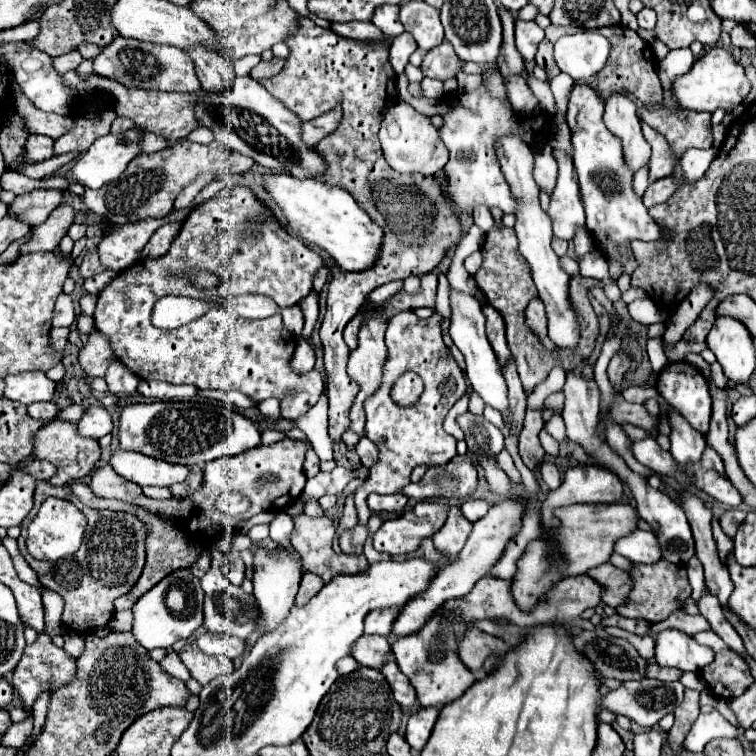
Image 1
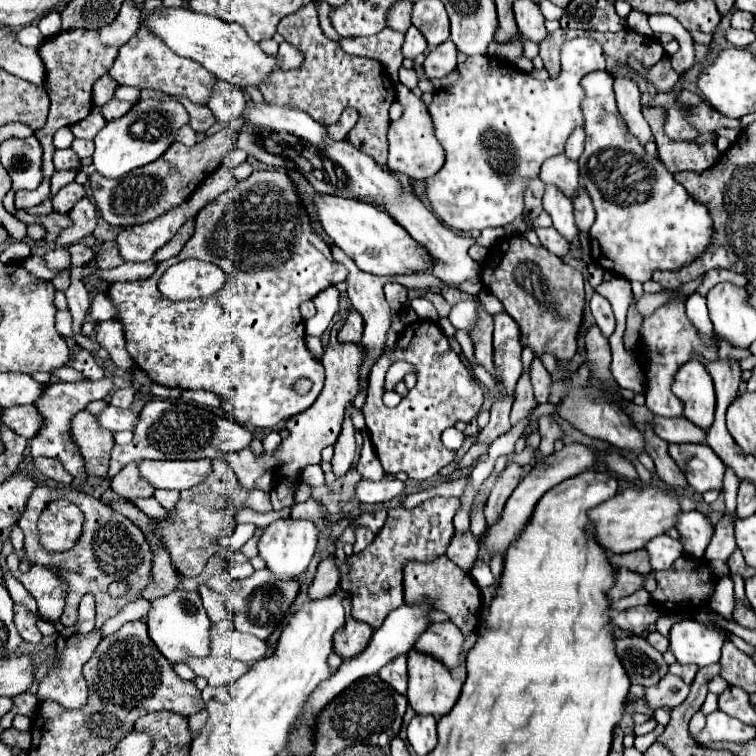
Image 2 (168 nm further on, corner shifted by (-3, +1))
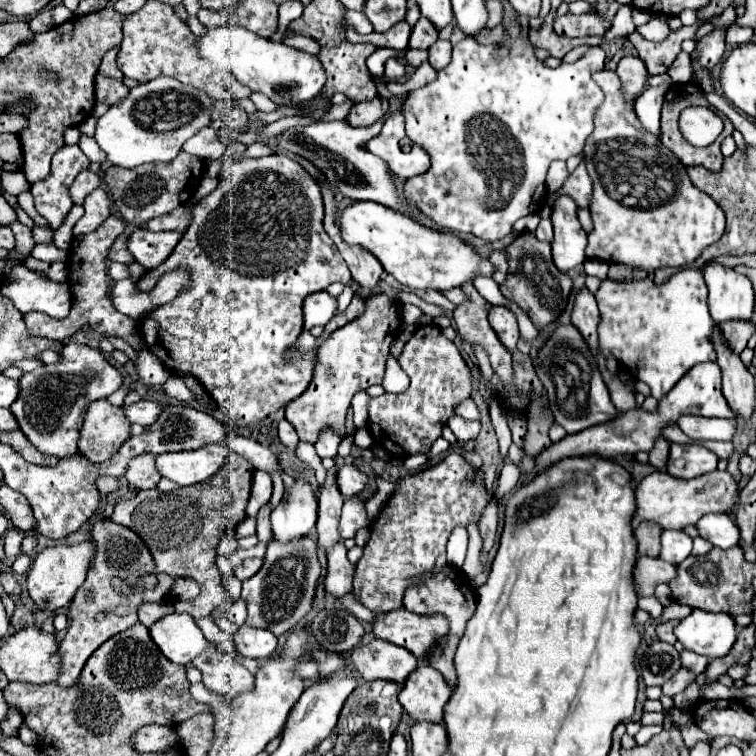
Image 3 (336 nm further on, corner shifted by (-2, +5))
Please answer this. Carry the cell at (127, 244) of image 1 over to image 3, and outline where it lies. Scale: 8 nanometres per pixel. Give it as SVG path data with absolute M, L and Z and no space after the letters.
M144 227L134 231L128 239L128 249L134 255L136 263L140 263L146 271L156 269L170 253L174 251L174 245L182 239L180 231L162 231L162 233L150 233Z

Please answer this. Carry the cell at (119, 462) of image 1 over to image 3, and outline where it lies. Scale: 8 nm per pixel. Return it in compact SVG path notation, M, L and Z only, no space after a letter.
M204 445L186 453L162 453L156 459L156 467L162 477L186 487L210 479L218 473L230 453L228 445Z

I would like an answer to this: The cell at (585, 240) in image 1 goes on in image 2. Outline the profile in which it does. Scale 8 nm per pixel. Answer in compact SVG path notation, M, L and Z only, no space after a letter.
M581 187L581 193L575 197L573 205L575 205L575 225L577 225L579 233L587 233L595 221L595 211L593 211L591 199L583 187Z

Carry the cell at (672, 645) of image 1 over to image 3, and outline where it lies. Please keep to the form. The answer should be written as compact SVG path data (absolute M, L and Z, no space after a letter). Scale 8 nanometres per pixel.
M692 609L692 613L678 623L674 635L684 645L684 649L716 659L732 649L738 631L734 619L728 613Z

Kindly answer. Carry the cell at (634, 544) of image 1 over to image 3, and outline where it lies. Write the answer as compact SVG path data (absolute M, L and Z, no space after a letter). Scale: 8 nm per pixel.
M668 529L662 533L662 553L660 557L670 563L680 563L692 553L692 537L684 531Z

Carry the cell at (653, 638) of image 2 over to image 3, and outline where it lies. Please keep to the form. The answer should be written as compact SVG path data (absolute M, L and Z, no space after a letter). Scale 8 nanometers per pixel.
M672 619L672 621L666 621L666 623L660 623L656 627L656 633L658 633L658 639L666 641L666 643L676 643L676 635L672 633L672 629L678 625L678 619Z

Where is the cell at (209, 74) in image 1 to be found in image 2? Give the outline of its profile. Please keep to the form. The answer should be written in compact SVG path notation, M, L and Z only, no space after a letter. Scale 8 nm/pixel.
M223 79L215 81L213 93L207 101L207 107L213 111L219 123L229 123L233 119L239 119L245 111L245 95L241 87L235 87Z

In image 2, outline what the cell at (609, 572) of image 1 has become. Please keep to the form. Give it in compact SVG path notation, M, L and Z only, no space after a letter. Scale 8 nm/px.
M643 549L631 551L631 553L621 553L621 555L611 555L609 563L613 567L625 567L625 569L629 569L633 573L639 573L639 575L651 573L651 565L649 565L649 559L647 559Z

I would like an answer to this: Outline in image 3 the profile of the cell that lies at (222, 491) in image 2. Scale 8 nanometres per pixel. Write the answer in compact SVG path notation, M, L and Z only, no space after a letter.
M230 451L220 473L206 479L204 483L178 487L172 493L162 493L160 489L146 489L116 503L110 519L142 537L154 557L158 573L192 577L194 581L198 581L202 591L194 600L176 601L174 608L177 613L206 617L228 599L228 593L220 585L216 555L220 539L224 535L234 535L238 523L246 517L252 475L252 463L236 451Z

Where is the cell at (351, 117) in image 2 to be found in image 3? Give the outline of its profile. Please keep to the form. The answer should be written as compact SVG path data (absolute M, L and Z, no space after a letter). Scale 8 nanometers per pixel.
M376 95L376 97L370 99L370 101L356 103L356 105L350 109L346 121L348 121L352 127L368 127L368 125L372 125L374 121L382 119L386 113L388 113L388 99Z

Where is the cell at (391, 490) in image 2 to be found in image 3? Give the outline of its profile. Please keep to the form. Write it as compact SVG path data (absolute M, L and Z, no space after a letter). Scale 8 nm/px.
M340 465L338 467L338 489L344 493L344 497L360 495L368 485L368 477L356 467L356 465Z

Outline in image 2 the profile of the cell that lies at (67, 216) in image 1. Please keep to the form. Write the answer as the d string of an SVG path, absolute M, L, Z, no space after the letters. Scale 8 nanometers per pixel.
M81 199L75 203L75 207L67 213L71 217L71 227L61 229L59 237L55 239L57 247L65 247L71 243L77 243L85 235L93 233L97 225L97 209L89 199Z

